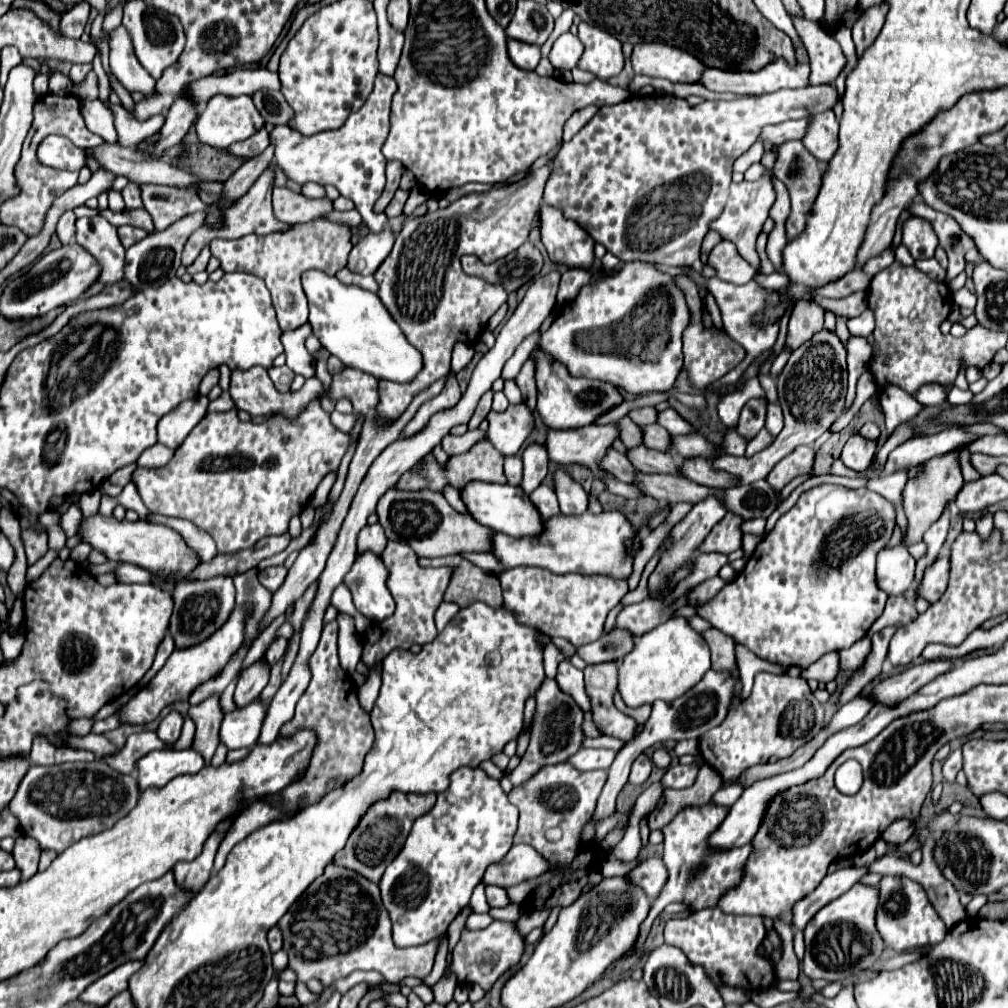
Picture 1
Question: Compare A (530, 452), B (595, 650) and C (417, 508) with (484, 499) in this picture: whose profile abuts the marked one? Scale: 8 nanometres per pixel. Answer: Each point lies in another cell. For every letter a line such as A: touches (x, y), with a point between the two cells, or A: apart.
A: touches (523, 491)
B: apart
C: touches (480, 523)

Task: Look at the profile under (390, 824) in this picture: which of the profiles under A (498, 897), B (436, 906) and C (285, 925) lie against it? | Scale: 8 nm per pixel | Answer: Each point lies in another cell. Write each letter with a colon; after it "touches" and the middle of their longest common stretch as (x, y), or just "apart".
A: apart
B: touches (406, 836)
C: touches (355, 871)

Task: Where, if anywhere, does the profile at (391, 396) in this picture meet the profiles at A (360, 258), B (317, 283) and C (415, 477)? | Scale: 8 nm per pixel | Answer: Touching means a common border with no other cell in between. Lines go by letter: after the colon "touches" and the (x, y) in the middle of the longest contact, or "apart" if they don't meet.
A: touches (386, 257)
B: touches (406, 340)
C: apart

